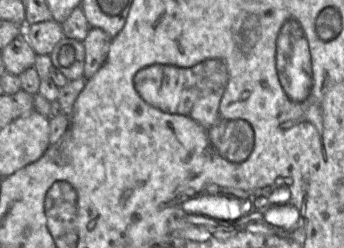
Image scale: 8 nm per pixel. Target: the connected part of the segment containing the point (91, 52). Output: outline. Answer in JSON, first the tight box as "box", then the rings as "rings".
{"box":[83,27,112,79],"rings":[[[90,27],[84,39],[85,67],[83,77],[90,79],[104,64],[112,42],[112,37],[98,27]]]}

